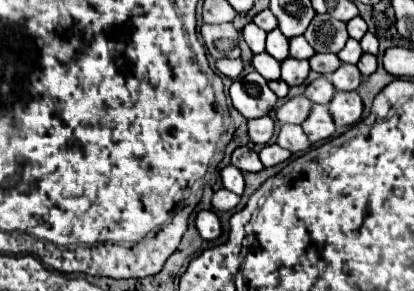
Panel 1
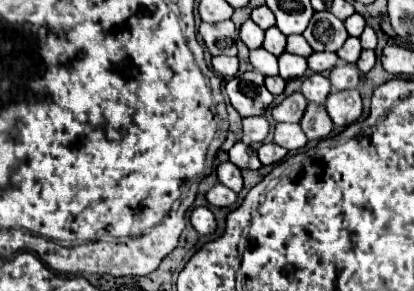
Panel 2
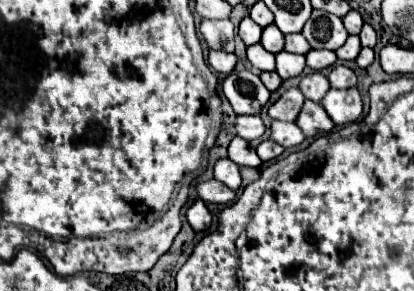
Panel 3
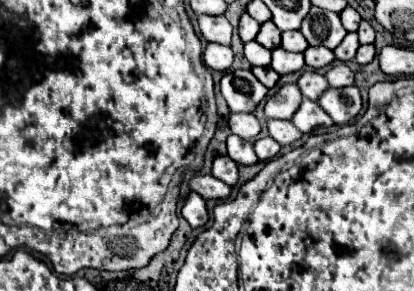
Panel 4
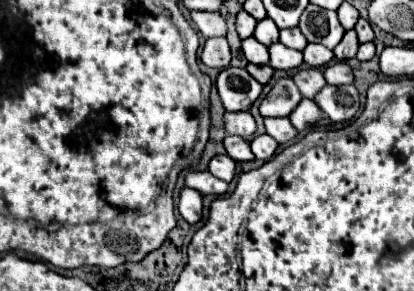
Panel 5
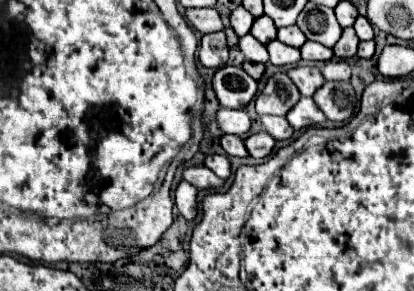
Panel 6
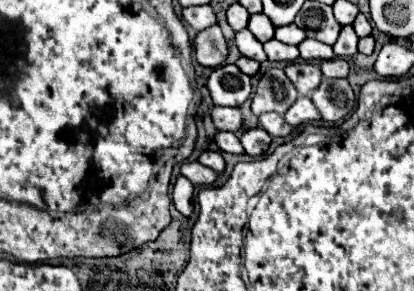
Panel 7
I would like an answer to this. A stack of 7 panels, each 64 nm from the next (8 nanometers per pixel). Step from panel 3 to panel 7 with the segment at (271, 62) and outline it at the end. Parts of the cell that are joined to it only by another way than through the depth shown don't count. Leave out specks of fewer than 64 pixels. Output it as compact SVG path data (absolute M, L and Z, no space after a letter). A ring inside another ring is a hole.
M250 30L236 34L236 46L242 52L242 56L246 56L246 58L252 58L252 60L258 60L258 62L266 60L266 52L264 52L262 44L254 38L254 34Z

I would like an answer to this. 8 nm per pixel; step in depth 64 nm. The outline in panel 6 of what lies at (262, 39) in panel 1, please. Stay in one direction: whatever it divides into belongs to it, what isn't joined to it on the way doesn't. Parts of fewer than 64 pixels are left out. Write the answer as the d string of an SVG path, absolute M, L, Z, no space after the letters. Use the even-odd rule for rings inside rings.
M240 6L240 8L236 8L236 12L232 12L230 20L232 20L234 32L236 32L238 36L244 36L244 34L250 32L252 22L254 22L254 16L252 16L248 10L244 10L244 8Z

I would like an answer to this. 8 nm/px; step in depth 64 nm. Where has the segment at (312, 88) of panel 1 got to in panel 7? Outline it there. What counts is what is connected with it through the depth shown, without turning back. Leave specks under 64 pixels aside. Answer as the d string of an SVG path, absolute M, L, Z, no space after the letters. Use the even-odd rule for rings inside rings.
M296 60L296 62L288 64L284 68L284 72L290 78L290 82L296 86L300 96L310 96L312 90L316 90L320 86L320 82L322 82L320 66L304 62L304 60Z

